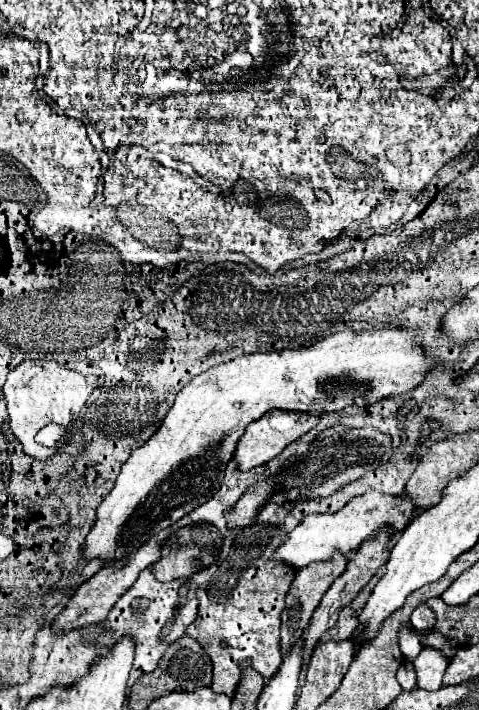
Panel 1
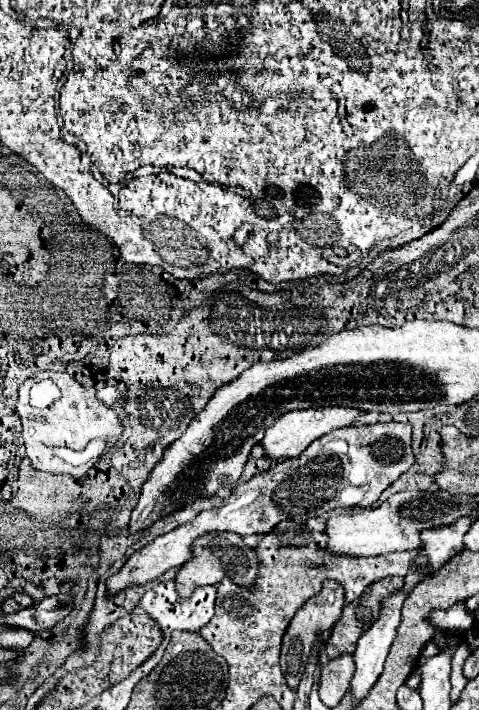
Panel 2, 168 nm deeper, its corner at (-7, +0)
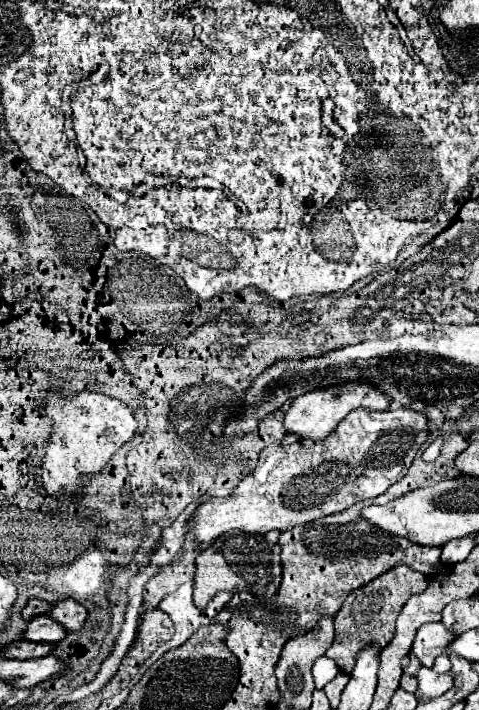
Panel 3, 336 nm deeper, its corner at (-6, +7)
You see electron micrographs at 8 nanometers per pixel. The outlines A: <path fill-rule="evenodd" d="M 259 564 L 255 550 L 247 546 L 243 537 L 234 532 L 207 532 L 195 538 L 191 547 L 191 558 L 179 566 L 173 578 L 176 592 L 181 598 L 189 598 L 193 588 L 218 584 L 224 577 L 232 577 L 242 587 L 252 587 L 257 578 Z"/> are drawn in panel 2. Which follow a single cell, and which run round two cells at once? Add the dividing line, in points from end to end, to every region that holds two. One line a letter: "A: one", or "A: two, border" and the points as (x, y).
A: one

